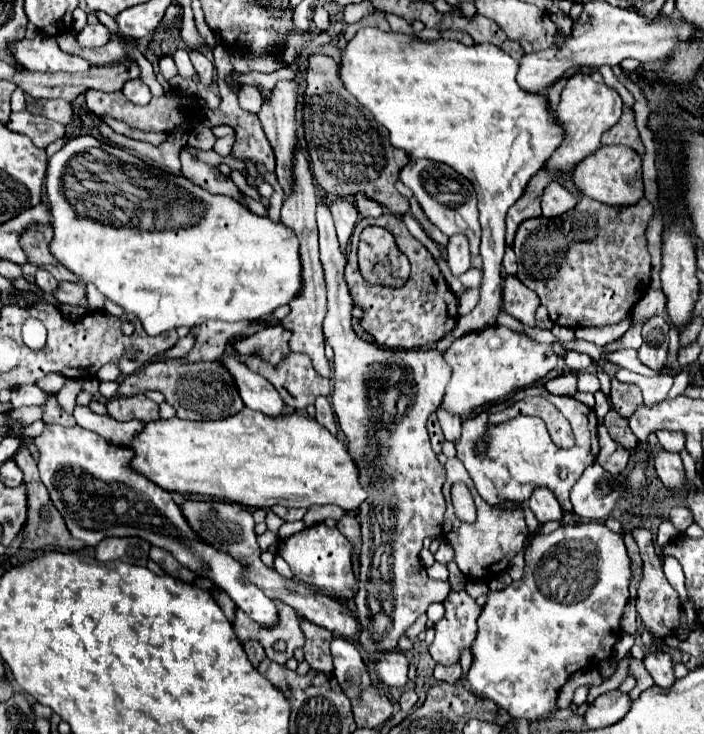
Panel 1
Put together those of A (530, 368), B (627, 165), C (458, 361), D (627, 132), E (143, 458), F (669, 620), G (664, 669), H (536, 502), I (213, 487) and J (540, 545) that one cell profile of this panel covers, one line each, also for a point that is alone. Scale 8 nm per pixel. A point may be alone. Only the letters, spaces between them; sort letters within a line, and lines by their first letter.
A C
B
D
E I
F
G
H
J

